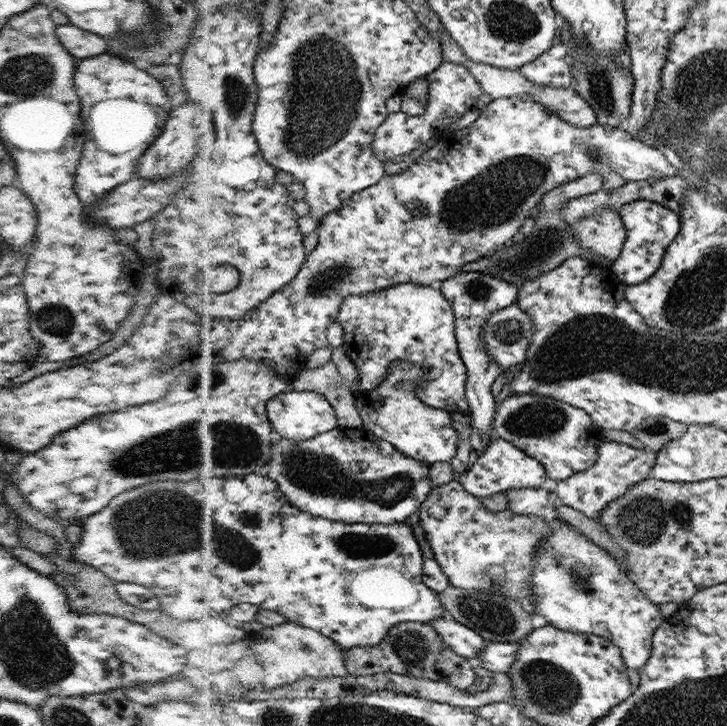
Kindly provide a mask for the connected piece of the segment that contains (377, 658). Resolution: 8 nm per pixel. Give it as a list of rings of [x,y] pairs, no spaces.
[[[406,622],[388,635],[378,648],[354,648],[346,651],[350,675],[374,676],[381,673],[413,675],[415,678],[432,678],[450,682],[458,690],[468,689],[474,684],[476,674],[468,659],[454,653],[445,638],[430,623]]]

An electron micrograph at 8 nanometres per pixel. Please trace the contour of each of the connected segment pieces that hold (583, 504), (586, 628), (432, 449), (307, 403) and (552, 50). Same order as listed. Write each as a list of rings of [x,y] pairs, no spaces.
[[[605,439],[598,447],[598,458],[594,466],[577,472],[568,479],[558,480],[556,494],[566,506],[580,510],[584,516],[600,522],[601,512],[614,500],[622,498],[634,484],[641,483],[652,476],[655,466],[656,452],[652,452],[650,448],[638,449]]]
[[[521,488],[500,492],[508,500],[508,509],[512,514],[536,515],[542,517],[546,523],[551,524],[553,531],[543,538],[539,544],[538,551],[535,552],[535,562],[533,563],[533,613],[546,618],[548,625],[554,628],[565,629],[566,632],[578,632],[605,637],[621,650],[621,656],[625,659],[630,668],[638,670],[644,667],[652,655],[652,638],[654,631],[660,627],[663,622],[662,612],[654,601],[645,595],[626,576],[619,563],[616,562],[600,546],[596,545],[590,539],[587,539],[582,533],[573,526],[561,519],[556,512],[556,507],[548,501],[548,491],[538,488]]]
[[[398,361],[393,364],[385,382],[376,390],[355,389],[354,393],[358,409],[362,412],[364,428],[390,441],[408,456],[432,465],[434,462],[452,460],[460,444],[450,412],[434,408],[418,396],[417,390],[425,380],[427,370],[422,365],[412,361]]]
[[[288,390],[275,396],[268,404],[270,418],[278,437],[287,438],[292,442],[312,440],[321,434],[336,430],[341,426],[338,410],[334,408],[324,392]]]
[[[559,42],[550,47],[540,58],[525,64],[518,70],[534,84],[541,87],[566,88],[572,77],[571,63],[568,59],[570,48]]]

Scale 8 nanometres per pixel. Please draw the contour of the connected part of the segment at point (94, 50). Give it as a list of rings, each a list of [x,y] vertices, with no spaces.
[[[73,24],[56,25],[57,38],[66,47],[66,50],[74,56],[74,58],[88,58],[100,52],[108,50],[106,40],[102,40],[100,36],[94,36],[86,30],[80,30]]]

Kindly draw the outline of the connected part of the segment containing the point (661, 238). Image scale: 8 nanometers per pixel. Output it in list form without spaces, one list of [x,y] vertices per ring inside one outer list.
[[[636,200],[620,208],[619,212],[627,236],[620,258],[610,268],[625,285],[644,283],[661,269],[666,248],[681,232],[681,217],[674,210],[650,200]]]

